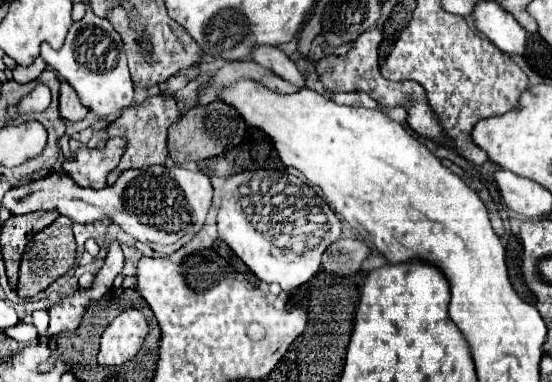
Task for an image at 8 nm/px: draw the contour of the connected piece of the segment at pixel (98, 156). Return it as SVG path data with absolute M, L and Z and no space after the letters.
M112 138L102 148L82 148L76 158L62 164L62 170L82 188L104 188L106 176L122 160L126 144L126 138Z

